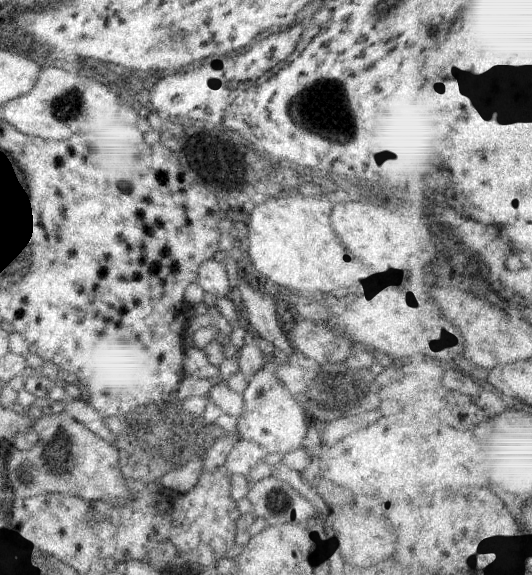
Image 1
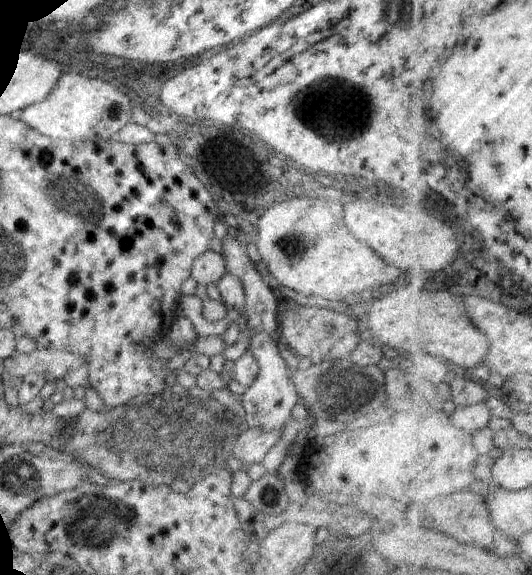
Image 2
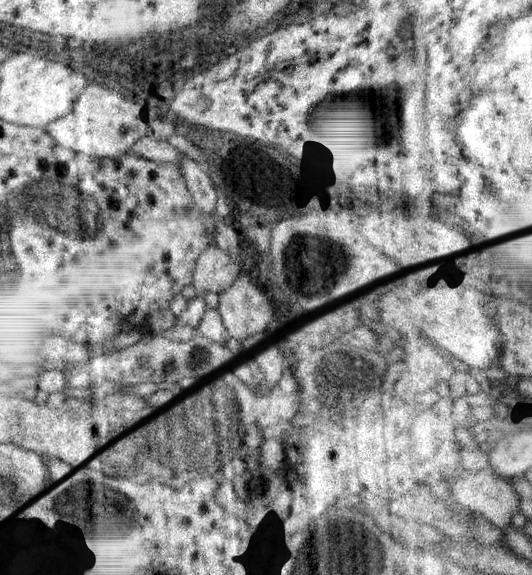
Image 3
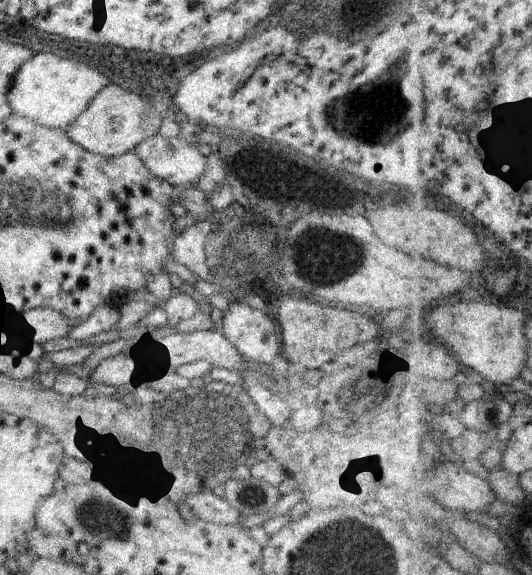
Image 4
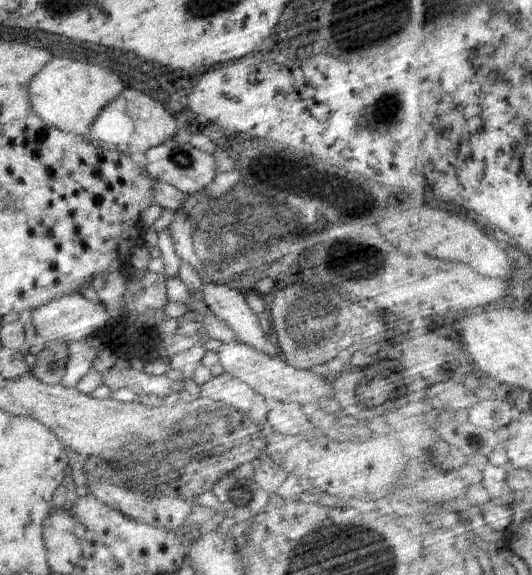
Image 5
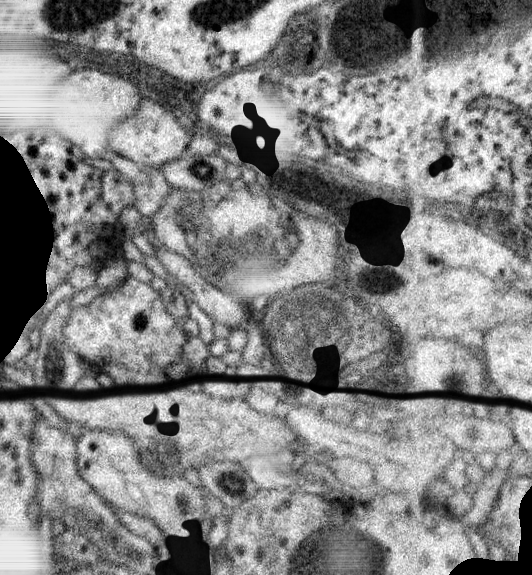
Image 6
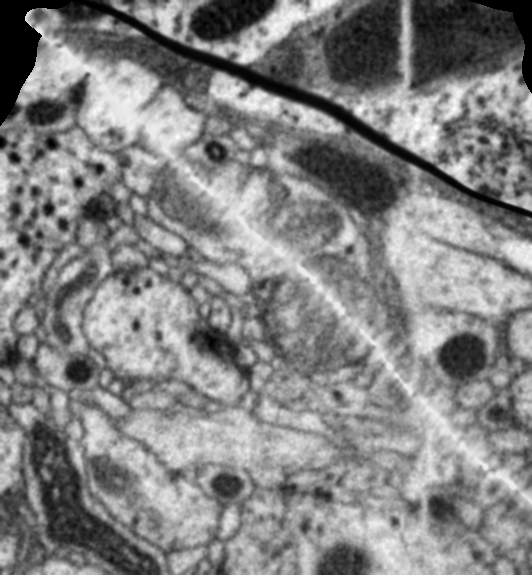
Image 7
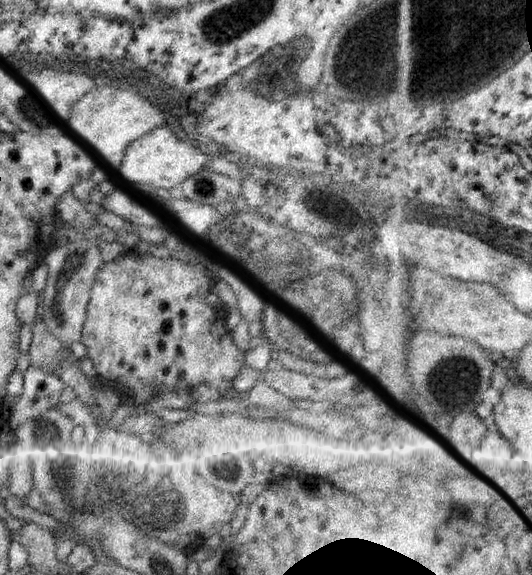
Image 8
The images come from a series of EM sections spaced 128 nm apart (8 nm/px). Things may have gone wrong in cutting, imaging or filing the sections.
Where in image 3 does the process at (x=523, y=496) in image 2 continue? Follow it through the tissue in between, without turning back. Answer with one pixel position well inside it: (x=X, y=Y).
(x=488, y=495)

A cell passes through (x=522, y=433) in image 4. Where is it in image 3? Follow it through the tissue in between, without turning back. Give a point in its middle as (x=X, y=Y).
(x=511, y=458)

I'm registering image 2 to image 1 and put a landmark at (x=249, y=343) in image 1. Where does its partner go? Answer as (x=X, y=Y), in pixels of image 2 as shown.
(x=249, y=343)

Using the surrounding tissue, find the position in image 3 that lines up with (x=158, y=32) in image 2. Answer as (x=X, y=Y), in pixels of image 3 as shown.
(x=162, y=40)

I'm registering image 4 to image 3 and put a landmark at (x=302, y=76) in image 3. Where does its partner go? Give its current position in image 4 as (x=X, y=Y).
(x=297, y=67)

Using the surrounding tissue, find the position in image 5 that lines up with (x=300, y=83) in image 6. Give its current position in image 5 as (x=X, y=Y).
(x=300, y=78)

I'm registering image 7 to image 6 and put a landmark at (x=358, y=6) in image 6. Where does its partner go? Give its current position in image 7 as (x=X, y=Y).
(x=347, y=13)

